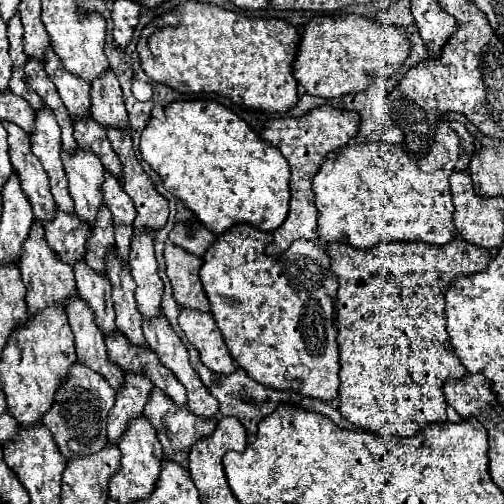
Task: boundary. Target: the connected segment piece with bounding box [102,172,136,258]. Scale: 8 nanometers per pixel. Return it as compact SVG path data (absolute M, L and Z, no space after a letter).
M104 172L104 182L102 182L102 196L106 196L106 204L112 212L114 220L114 230L116 230L116 240L120 234L120 246L118 246L118 256L128 258L130 252L130 238L134 232L134 218L136 218L136 208L130 196L124 192L122 182L116 176L110 176Z

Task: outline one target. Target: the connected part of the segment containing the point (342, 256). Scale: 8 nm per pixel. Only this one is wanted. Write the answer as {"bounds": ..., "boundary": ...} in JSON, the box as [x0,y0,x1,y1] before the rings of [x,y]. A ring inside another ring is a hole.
{"bounds":[326,238,490,436],"boundary":[[[462,238],[440,248],[426,242],[380,242],[372,248],[330,242],[326,252],[338,278],[342,416],[382,436],[412,436],[430,422],[444,422],[442,386],[446,378],[466,374],[446,334],[444,290],[458,274],[482,272],[490,252]]]}

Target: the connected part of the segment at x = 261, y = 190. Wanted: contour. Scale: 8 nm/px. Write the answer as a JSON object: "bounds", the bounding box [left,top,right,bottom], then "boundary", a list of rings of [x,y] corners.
{"bounds":[140,100,290,234],"boundary":[[[176,100],[164,108],[164,120],[150,118],[140,136],[140,154],[164,182],[164,188],[180,198],[214,234],[222,234],[232,224],[248,222],[260,230],[276,230],[286,214],[290,200],[290,168],[284,156],[272,146],[266,144],[256,132],[238,118],[230,108],[222,106],[216,100]]]}

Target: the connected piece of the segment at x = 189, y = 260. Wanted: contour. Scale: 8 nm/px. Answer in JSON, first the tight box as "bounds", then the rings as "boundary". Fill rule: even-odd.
{"bounds":[164,242,210,312],"boundary":[[[168,242],[164,248],[164,260],[166,260],[166,274],[172,284],[174,300],[184,308],[206,312],[210,308],[210,302],[198,278],[202,258],[192,256],[184,248]]]}

